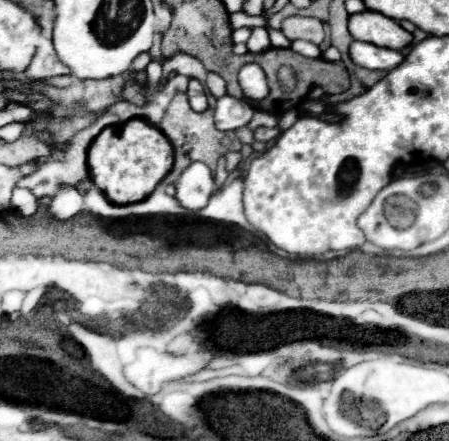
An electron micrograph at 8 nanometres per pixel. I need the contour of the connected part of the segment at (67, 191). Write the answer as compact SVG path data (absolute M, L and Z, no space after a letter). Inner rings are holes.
M61 187L59 193L51 199L51 205L49 205L49 213L57 219L71 219L73 215L81 213L85 209L83 205L83 195L73 189L73 187Z

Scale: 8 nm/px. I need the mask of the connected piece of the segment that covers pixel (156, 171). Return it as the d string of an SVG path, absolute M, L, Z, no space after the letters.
M129 119L121 125L107 127L89 147L89 177L91 181L113 201L119 205L143 201L157 183L171 171L173 167L173 149L167 137L159 133L159 129L145 119Z

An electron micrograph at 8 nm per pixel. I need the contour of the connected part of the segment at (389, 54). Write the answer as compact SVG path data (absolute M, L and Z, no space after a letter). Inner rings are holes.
M353 41L349 47L349 55L355 65L365 69L379 69L379 71L389 71L403 61L403 55L399 51L383 49L363 41Z

